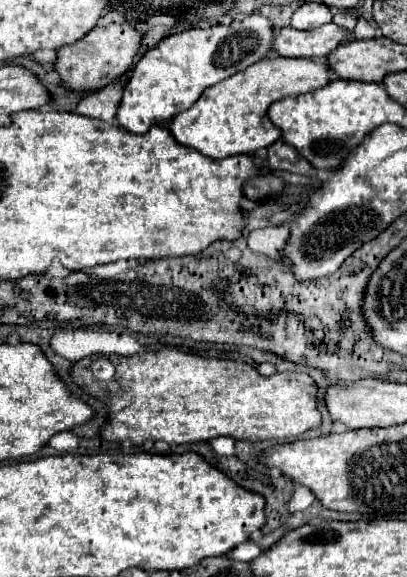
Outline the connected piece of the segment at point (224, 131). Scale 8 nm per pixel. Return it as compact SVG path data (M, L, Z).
M283 56L263 58L263 62L255 62L255 66L249 66L247 70L227 78L227 82L219 82L219 86L207 88L199 102L191 106L191 110L185 110L173 118L171 134L179 144L191 146L211 158L253 154L281 138L281 130L277 130L277 126L267 116L267 110L273 102L319 90L329 82L331 68L327 62Z

